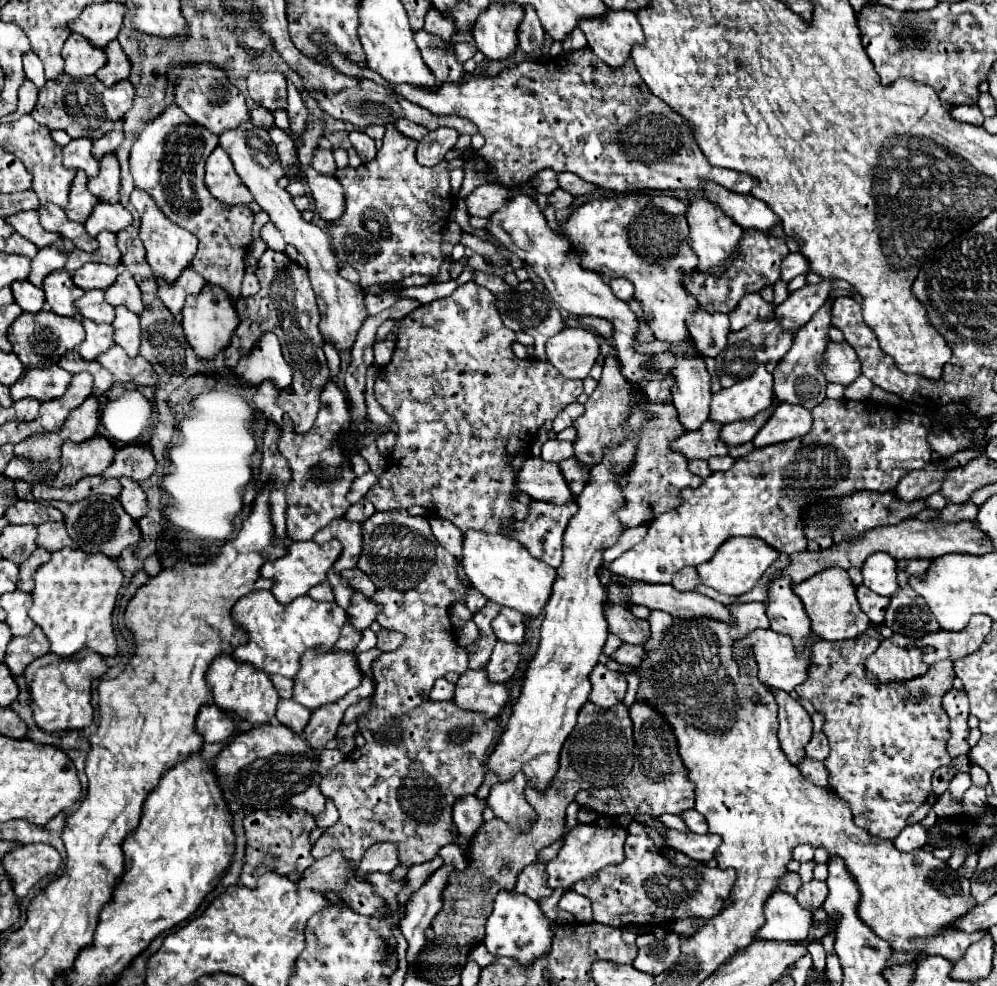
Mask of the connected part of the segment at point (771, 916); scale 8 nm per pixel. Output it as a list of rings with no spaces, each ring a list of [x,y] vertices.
[[[784,891],[770,895],[764,915],[766,923],[758,931],[760,939],[804,941],[812,925],[812,913],[796,903],[794,895],[784,895]]]

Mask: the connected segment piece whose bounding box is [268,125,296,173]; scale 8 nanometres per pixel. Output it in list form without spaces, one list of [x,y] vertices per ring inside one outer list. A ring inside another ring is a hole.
[[[270,127],[270,139],[274,141],[274,145],[278,147],[278,153],[280,153],[280,159],[282,159],[282,167],[284,167],[284,171],[288,173],[288,167],[294,163],[294,157],[296,157],[296,153],[294,153],[294,145],[292,145],[292,139],[280,129],[280,127]]]

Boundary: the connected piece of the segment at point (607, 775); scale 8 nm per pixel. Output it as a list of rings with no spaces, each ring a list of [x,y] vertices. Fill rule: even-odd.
[[[590,703],[580,709],[578,725],[566,739],[560,753],[560,767],[550,787],[538,791],[534,785],[526,785],[526,801],[534,811],[538,811],[538,819],[534,819],[534,827],[530,831],[514,831],[506,827],[502,819],[492,819],[484,823],[476,837],[472,839],[470,851],[466,855],[468,869],[450,875],[448,887],[444,891],[444,909],[432,923],[436,931],[436,939],[426,945],[420,953],[420,965],[438,965],[438,967],[462,967],[468,959],[468,953],[478,947],[484,939],[486,919],[490,917],[494,897],[500,889],[514,889],[518,873],[536,861],[540,849],[552,845],[564,831],[566,807],[574,799],[580,789],[592,787],[610,787],[620,785],[624,777],[632,769],[634,757],[634,737],[632,737],[632,721],[628,717],[628,707],[618,703],[612,709],[596,709],[590,713]]]

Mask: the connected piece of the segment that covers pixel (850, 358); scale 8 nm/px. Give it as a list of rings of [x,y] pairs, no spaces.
[[[830,341],[828,349],[826,349],[822,373],[826,375],[826,379],[830,383],[840,383],[846,387],[862,375],[862,369],[860,369],[860,363],[858,363],[854,349],[848,343],[838,345],[838,343]]]

